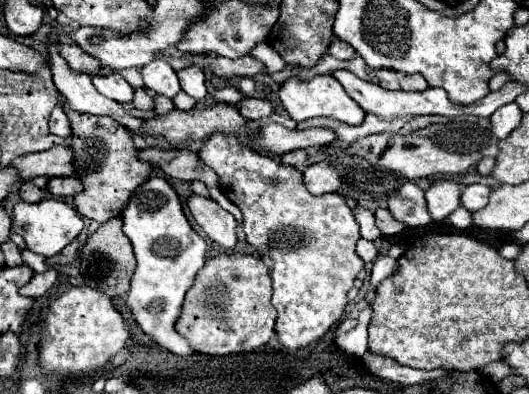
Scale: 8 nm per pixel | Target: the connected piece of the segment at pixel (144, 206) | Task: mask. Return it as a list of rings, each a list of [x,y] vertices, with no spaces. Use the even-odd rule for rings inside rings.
[[[158,177],[146,181],[132,195],[132,201],[128,201],[122,213],[122,221],[124,233],[132,241],[138,261],[128,291],[128,307],[136,323],[170,353],[192,355],[188,341],[174,331],[174,323],[180,317],[184,295],[192,287],[196,271],[206,263],[206,241],[188,223],[174,187],[166,179]]]

